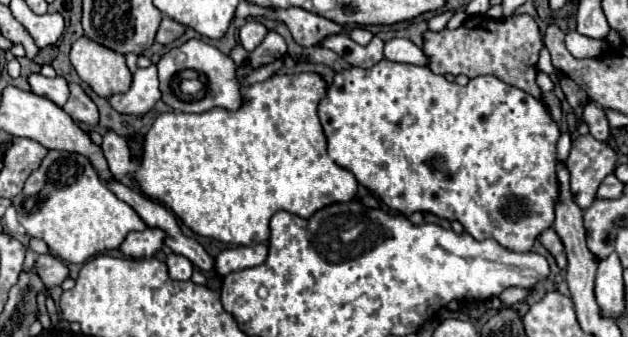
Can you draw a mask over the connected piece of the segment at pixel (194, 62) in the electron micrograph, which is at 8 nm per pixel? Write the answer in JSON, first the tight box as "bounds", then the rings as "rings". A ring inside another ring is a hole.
{"bounds":[157,39,283,113],"rings":[[[189,39],[185,41],[183,45],[179,47],[173,47],[169,53],[165,53],[159,63],[157,63],[157,71],[159,71],[159,89],[161,89],[161,99],[171,105],[175,111],[183,111],[183,113],[203,113],[203,111],[209,111],[209,109],[215,109],[215,107],[221,107],[221,109],[229,109],[229,111],[235,111],[239,109],[241,105],[241,97],[239,97],[239,87],[241,85],[251,85],[251,83],[257,83],[257,81],[265,81],[269,79],[273,73],[277,73],[281,67],[283,67],[283,59],[277,59],[265,67],[259,67],[257,71],[253,71],[249,77],[237,81],[235,79],[235,63],[229,55],[221,53],[217,47],[201,41],[201,39]],[[183,69],[195,69],[199,73],[205,73],[207,79],[209,79],[209,85],[207,85],[207,91],[205,91],[205,97],[203,99],[197,99],[197,101],[177,101],[173,91],[171,91],[171,79],[175,73],[183,71]]]}

